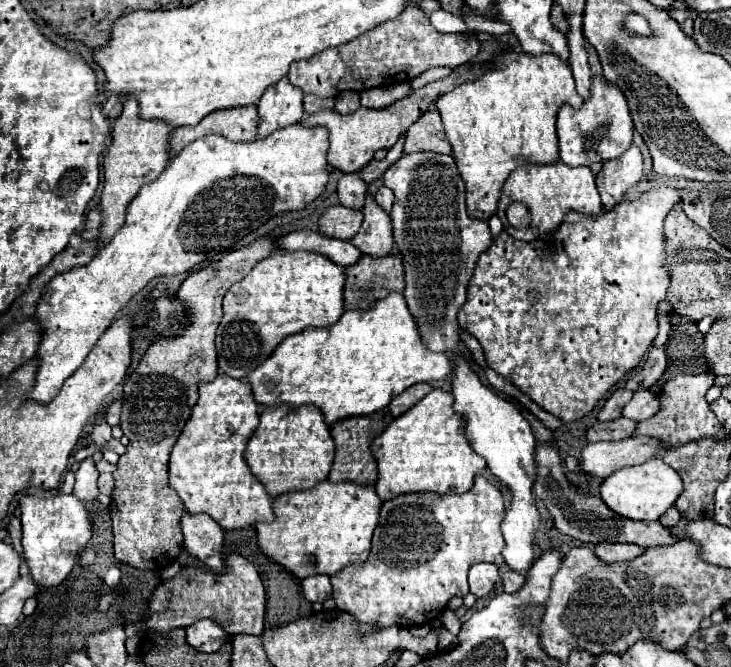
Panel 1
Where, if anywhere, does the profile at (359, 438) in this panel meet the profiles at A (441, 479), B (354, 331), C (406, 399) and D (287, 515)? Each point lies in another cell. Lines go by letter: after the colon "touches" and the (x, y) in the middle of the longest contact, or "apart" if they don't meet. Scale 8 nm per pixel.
A: touches (372, 453)
B: touches (358, 415)
C: touches (390, 412)
D: touches (350, 481)

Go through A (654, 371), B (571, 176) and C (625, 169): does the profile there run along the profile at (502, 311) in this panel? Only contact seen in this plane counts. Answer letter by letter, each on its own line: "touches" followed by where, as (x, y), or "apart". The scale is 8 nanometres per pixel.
A: touches (646, 352)
B: touches (552, 231)
C: touches (614, 207)

